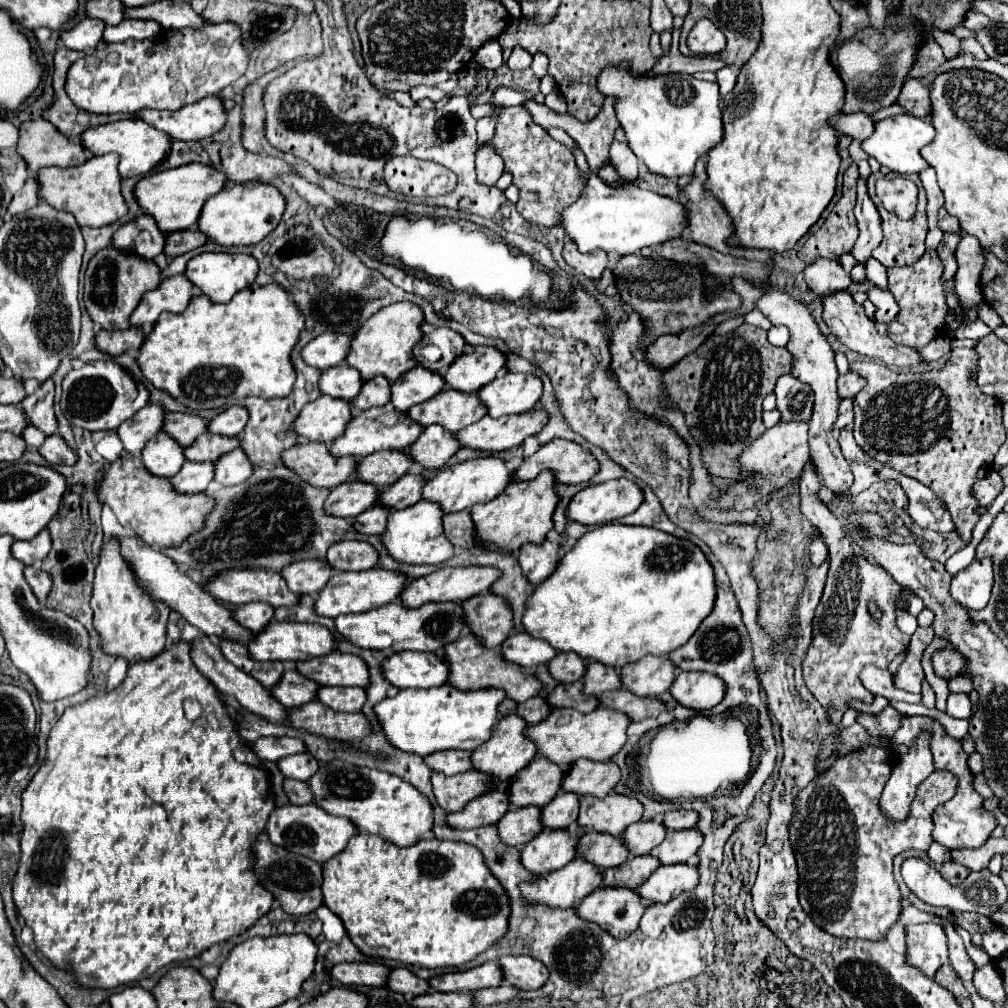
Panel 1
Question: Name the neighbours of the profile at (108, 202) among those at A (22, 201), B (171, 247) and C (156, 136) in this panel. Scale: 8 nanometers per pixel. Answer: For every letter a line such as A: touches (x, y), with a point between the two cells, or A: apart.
A: touches (39, 185)
B: apart
C: touches (118, 163)

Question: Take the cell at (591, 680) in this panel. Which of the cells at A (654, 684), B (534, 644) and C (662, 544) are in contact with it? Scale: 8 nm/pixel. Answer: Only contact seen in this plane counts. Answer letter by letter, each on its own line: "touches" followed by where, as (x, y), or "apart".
A: touches (620, 676)
B: apart
C: touches (603, 663)

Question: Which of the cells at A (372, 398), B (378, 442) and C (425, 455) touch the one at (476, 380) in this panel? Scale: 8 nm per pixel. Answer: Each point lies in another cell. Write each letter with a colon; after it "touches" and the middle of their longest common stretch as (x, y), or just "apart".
A: apart
B: apart
C: apart

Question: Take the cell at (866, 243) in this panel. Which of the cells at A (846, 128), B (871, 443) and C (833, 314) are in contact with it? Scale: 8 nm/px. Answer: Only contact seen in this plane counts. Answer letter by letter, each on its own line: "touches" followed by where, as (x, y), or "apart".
A: apart
B: apart
C: apart

